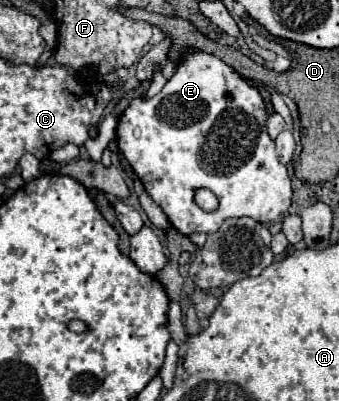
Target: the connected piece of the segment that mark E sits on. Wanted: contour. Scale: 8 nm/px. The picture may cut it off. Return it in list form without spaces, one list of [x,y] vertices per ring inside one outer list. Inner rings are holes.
[[[187,47],[185,53],[183,53],[183,59],[179,61],[173,77],[165,83],[165,87],[161,89],[161,93],[157,93],[155,97],[151,99],[133,99],[129,103],[129,107],[123,111],[121,119],[119,119],[119,125],[117,125],[117,141],[119,141],[119,149],[121,153],[125,155],[125,159],[129,161],[129,165],[133,167],[135,175],[139,177],[139,181],[143,183],[145,191],[151,195],[151,199],[155,203],[161,205],[161,209],[165,211],[165,215],[169,217],[171,225],[183,233],[183,235],[191,235],[191,233],[215,233],[221,223],[229,217],[253,217],[255,221],[259,223],[271,223],[275,219],[279,219],[281,215],[285,215],[291,207],[291,197],[293,197],[293,191],[291,191],[291,179],[289,179],[289,173],[287,173],[287,167],[279,163],[279,157],[277,157],[277,151],[275,151],[275,143],[273,139],[267,135],[267,111],[265,111],[265,101],[261,97],[261,93],[249,85],[235,69],[231,69],[227,63],[223,63],[219,57],[211,55],[211,53],[205,53],[205,51],[199,51],[195,47]],[[201,187],[207,187],[211,189],[217,197],[219,197],[219,209],[213,211],[213,213],[205,213],[203,209],[199,209],[193,201],[193,193],[195,189],[201,189]]]

